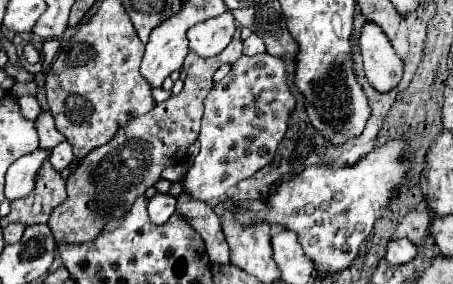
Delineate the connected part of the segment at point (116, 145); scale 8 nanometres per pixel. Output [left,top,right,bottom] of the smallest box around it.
[47,37,241,245]

